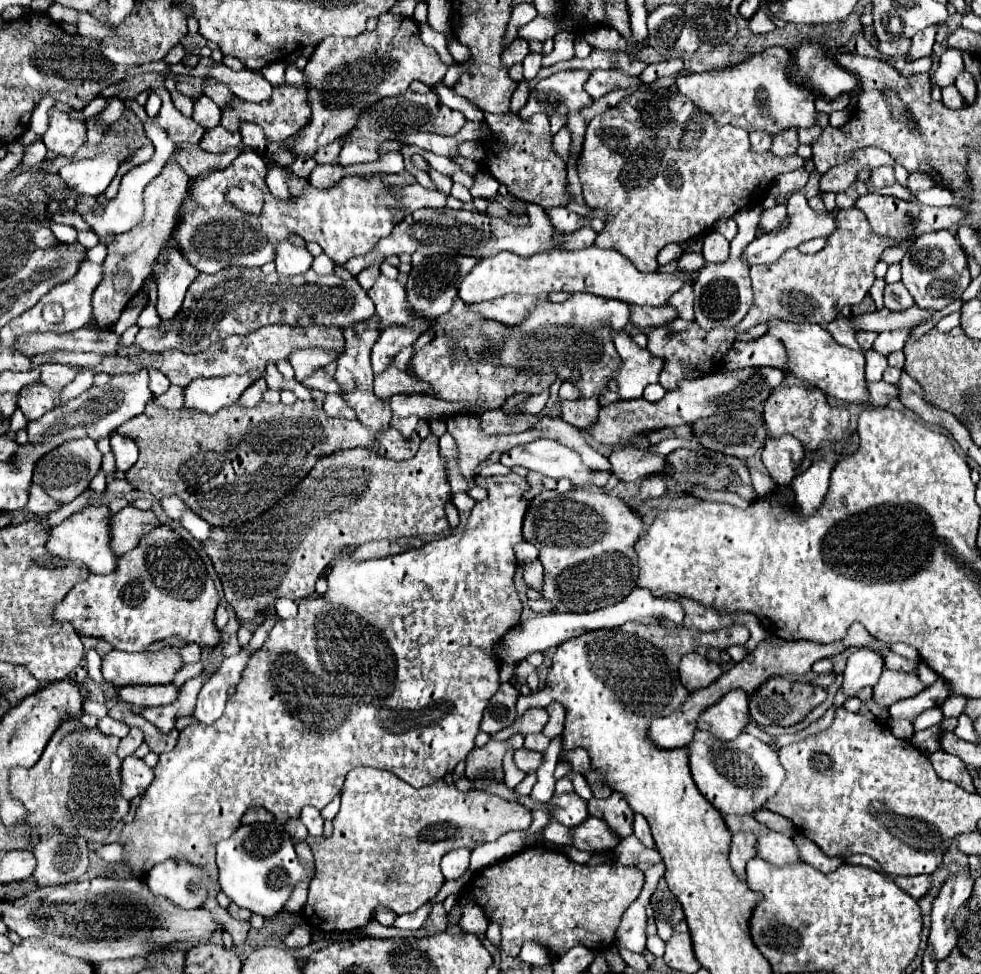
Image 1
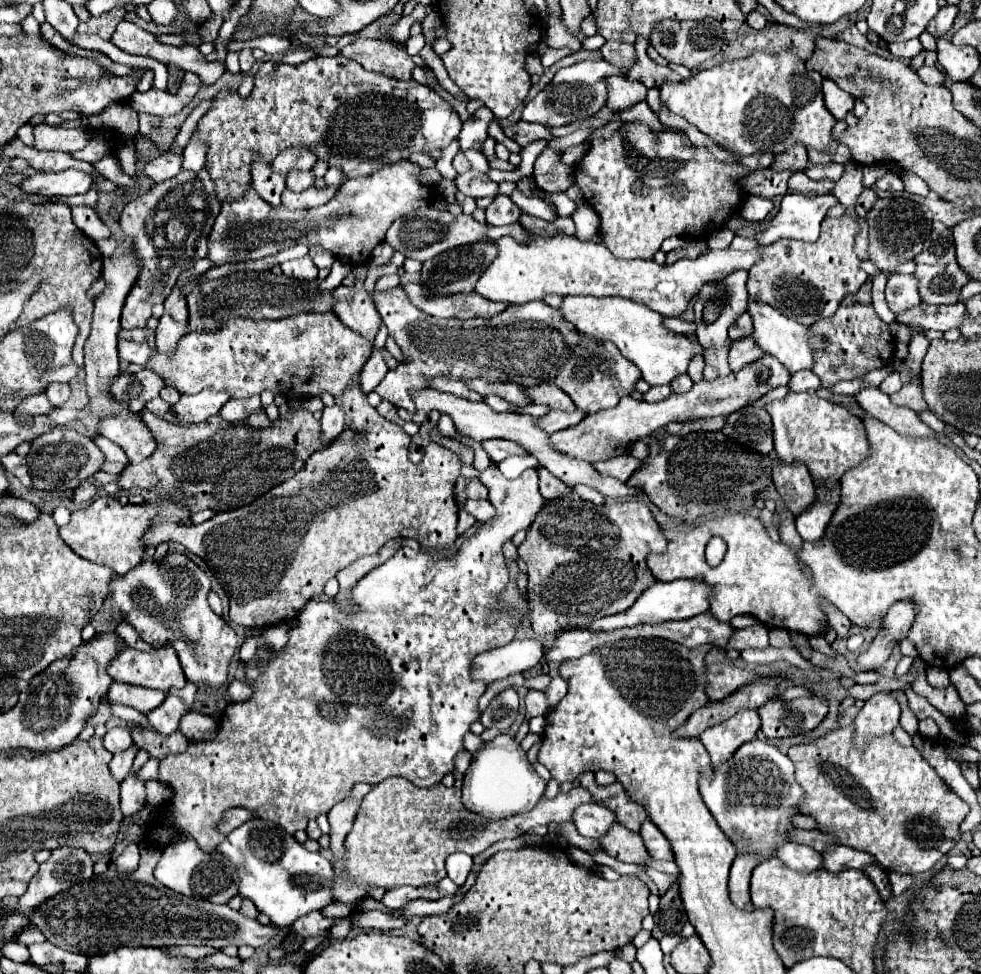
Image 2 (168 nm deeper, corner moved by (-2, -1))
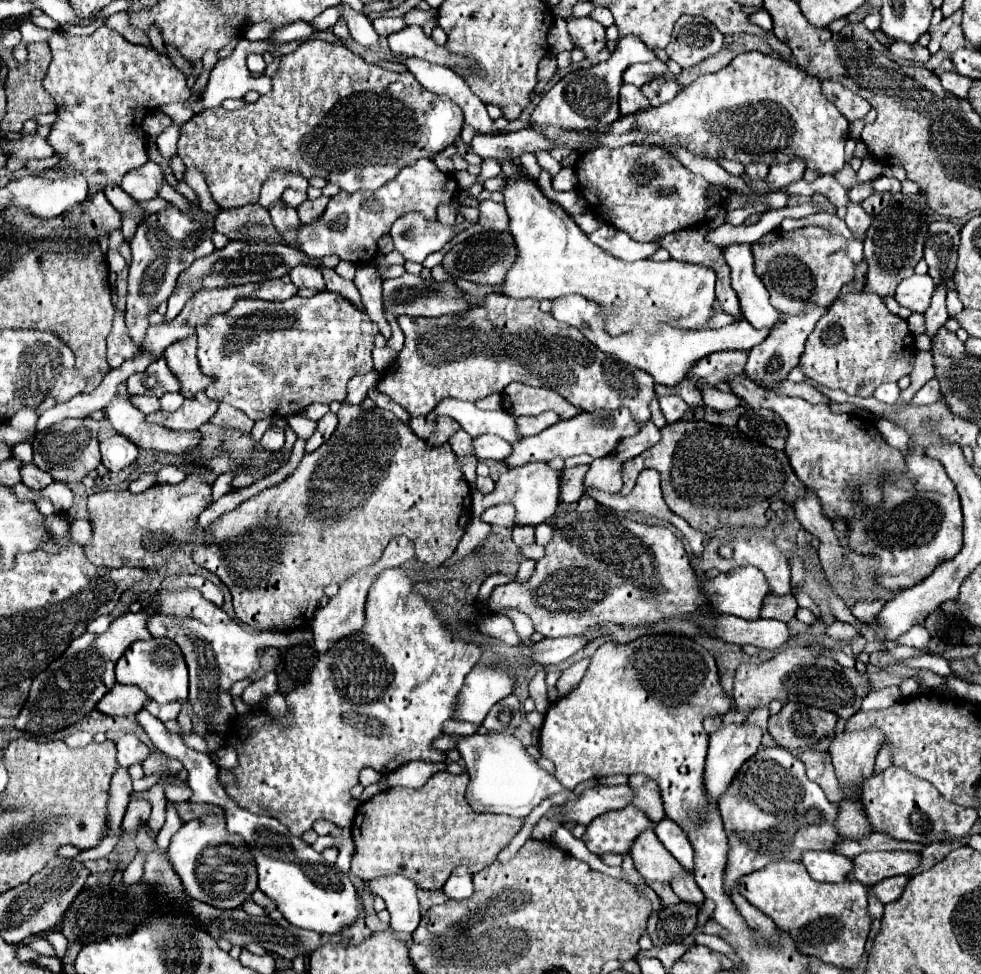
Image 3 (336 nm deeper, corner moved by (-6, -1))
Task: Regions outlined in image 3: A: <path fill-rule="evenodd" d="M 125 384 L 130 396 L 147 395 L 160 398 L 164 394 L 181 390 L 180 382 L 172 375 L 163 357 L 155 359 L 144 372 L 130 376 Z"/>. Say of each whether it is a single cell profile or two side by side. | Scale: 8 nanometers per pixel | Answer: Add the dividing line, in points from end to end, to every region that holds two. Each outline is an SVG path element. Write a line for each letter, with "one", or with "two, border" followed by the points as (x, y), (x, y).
A: one

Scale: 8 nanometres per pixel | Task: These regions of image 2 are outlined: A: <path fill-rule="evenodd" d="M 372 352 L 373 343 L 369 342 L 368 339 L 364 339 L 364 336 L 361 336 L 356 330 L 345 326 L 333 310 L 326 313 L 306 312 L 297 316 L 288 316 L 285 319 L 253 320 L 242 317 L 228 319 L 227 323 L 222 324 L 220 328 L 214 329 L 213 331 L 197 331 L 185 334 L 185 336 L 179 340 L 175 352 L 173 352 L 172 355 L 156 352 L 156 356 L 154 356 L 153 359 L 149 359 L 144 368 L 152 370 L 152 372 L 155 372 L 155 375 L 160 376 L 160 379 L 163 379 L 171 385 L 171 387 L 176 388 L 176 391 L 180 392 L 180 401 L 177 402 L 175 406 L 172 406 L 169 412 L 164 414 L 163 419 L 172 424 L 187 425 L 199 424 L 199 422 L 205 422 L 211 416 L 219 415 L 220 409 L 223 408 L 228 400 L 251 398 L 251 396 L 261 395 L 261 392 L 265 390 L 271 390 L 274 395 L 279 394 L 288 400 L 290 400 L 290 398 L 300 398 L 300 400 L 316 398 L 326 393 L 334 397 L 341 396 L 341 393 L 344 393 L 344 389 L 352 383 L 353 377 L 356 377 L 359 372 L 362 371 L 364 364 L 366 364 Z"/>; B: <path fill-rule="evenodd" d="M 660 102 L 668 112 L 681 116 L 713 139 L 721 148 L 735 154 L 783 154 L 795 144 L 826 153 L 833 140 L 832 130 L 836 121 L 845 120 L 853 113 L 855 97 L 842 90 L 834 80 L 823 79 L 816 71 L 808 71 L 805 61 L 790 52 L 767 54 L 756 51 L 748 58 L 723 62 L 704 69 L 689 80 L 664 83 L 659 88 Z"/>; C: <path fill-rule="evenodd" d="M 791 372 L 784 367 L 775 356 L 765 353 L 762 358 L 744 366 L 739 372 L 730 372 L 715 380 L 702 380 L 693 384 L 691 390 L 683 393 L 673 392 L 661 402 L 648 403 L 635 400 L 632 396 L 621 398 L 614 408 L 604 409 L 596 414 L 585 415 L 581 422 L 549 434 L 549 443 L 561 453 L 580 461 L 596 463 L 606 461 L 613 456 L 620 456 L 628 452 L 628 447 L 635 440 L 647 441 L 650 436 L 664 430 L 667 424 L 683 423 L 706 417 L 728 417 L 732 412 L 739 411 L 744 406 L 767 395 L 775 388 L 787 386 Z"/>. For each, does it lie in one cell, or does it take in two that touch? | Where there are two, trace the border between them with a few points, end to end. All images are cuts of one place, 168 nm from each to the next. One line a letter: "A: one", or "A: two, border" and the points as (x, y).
A: two, border (181, 395), (193, 394), (201, 389), (208, 388), (224, 391), (231, 398)
B: two, border (823, 79), (821, 88), (822, 99), (836, 120)
C: one

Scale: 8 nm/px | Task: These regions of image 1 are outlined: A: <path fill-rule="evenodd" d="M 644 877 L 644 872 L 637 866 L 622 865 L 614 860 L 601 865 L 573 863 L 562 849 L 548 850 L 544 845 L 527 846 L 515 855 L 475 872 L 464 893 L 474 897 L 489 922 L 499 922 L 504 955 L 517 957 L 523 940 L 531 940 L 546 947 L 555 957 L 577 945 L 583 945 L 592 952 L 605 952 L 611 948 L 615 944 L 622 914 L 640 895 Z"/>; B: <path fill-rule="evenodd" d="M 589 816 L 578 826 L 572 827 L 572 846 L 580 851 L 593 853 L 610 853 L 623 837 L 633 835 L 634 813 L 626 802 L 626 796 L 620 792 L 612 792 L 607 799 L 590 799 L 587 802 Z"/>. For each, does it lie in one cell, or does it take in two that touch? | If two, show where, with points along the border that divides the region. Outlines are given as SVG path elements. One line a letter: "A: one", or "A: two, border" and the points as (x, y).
A: one
B: two, border (589, 816), (596, 816), (621, 837)

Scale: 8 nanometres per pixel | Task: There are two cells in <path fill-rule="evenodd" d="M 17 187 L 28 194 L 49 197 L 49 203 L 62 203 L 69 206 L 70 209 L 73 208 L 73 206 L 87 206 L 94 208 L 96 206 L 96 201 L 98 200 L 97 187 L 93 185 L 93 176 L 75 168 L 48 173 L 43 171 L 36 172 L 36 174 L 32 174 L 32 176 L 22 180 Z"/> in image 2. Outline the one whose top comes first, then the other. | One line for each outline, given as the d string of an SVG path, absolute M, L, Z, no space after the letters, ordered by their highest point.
M75 168L36 172L17 185L28 194L49 198L86 194L93 186L93 176Z
M93 186L86 192L86 194L82 195L74 195L74 196L59 196L53 197L48 200L49 203L62 203L71 208L73 206L87 206L87 207L95 207L96 201L98 200L98 192L97 187Z

